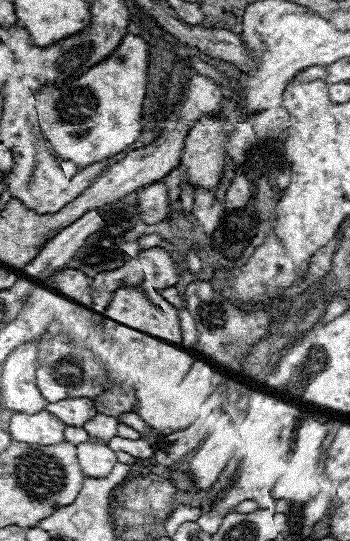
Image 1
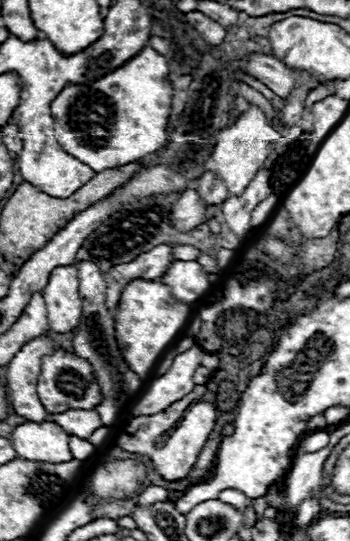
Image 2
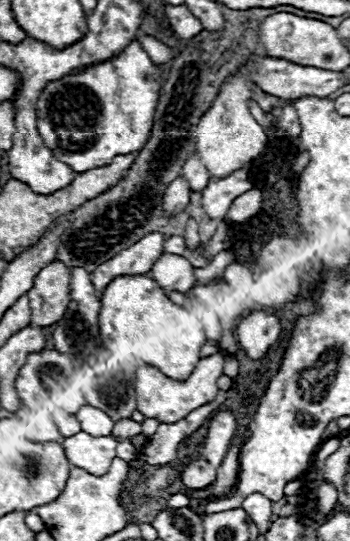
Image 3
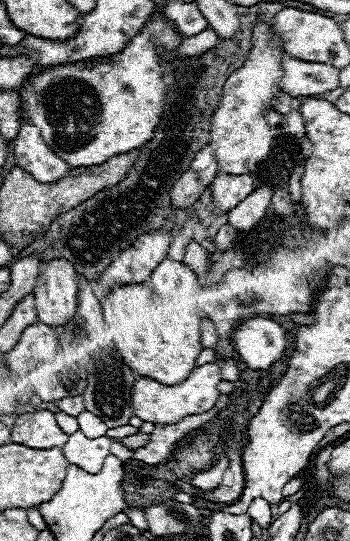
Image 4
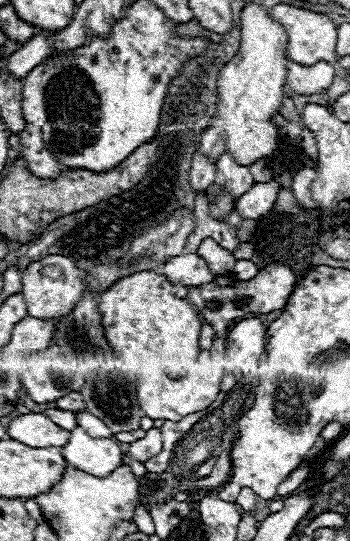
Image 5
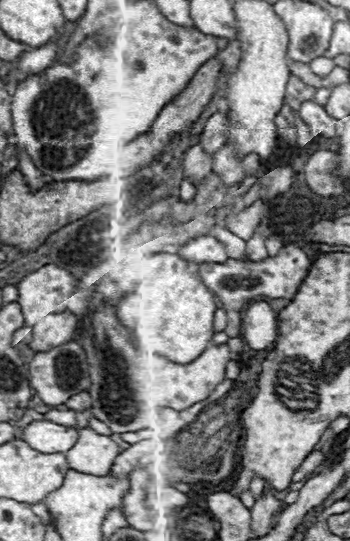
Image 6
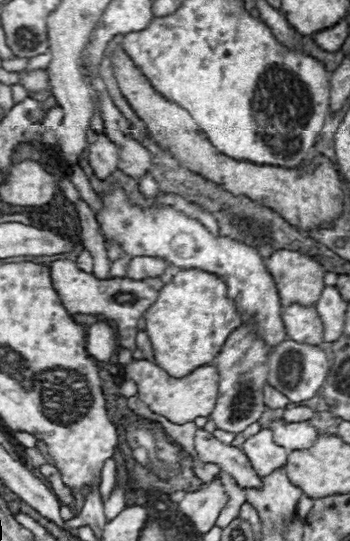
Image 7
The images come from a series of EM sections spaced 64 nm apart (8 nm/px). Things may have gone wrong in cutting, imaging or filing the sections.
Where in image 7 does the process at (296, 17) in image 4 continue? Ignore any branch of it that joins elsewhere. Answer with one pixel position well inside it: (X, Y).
(23, 19)

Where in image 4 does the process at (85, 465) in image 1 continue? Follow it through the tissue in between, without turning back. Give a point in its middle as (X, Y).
(89, 454)

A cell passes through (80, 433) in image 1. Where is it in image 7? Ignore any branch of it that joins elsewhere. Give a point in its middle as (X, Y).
(302, 414)

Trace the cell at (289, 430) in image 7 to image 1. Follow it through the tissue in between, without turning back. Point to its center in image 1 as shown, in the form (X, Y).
(43, 429)

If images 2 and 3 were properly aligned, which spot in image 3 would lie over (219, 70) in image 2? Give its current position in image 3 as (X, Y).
(197, 62)

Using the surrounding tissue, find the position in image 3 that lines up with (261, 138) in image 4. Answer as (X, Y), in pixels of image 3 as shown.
(257, 139)

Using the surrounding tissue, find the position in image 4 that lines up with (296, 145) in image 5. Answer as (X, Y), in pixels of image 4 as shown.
(295, 142)

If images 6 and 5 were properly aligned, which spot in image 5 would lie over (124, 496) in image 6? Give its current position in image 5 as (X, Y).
(128, 498)

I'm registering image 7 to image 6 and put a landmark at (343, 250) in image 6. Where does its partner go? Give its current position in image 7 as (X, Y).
(16, 260)

